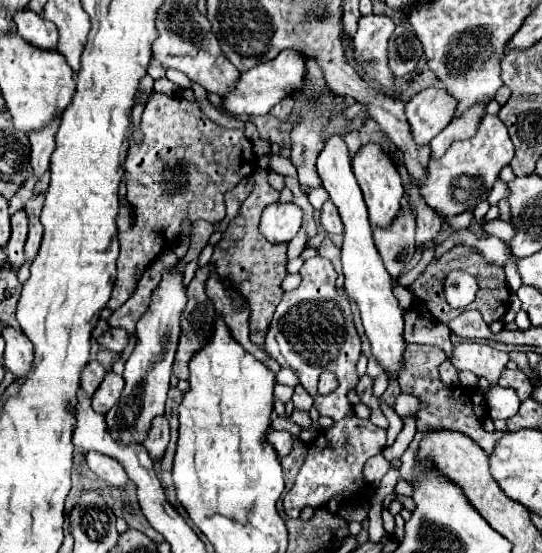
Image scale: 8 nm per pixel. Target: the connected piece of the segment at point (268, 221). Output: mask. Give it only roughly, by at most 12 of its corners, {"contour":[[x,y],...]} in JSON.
{"contour":[[293,202],[263,210],[259,232],[269,242],[289,242],[301,228]]}

